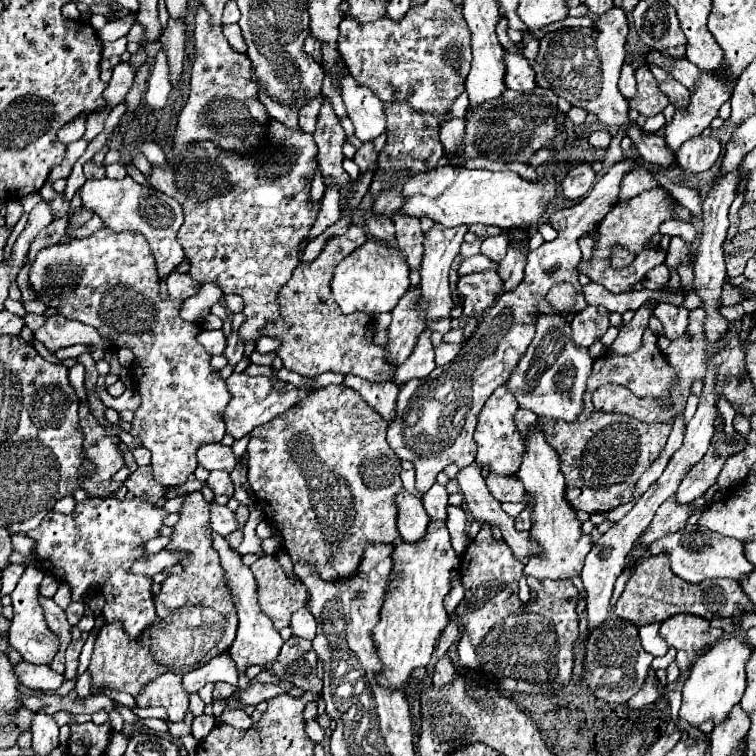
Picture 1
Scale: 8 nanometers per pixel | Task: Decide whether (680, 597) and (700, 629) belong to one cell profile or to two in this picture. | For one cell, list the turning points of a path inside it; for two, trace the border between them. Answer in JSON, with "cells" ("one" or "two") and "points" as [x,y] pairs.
{"cells":"two","points":[[661,624],[666,619],[672,617],[672,615],[676,615],[676,613],[699,615],[710,622]]}

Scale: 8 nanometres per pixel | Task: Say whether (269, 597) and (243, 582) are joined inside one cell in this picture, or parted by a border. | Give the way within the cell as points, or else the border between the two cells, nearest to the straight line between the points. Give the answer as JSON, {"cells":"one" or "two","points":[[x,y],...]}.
{"cells":"two","points":[[250,567],[257,581],[258,599],[260,607],[262,608],[262,611],[272,620],[274,629],[276,629],[276,631],[279,632]]}

